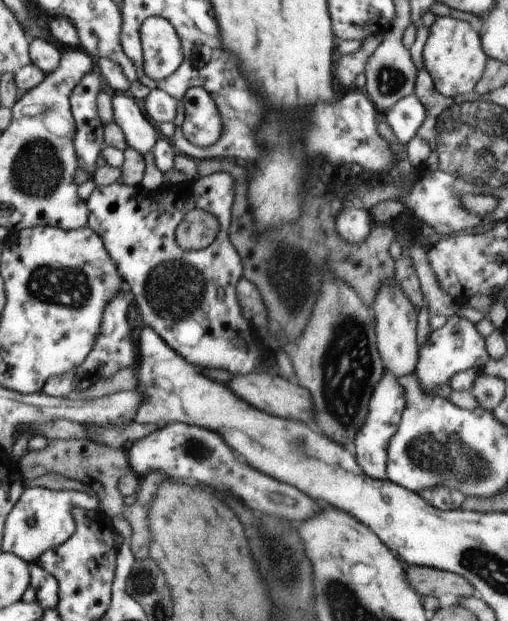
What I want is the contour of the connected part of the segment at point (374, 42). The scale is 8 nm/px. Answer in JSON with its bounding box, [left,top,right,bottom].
[335,35,383,87]

